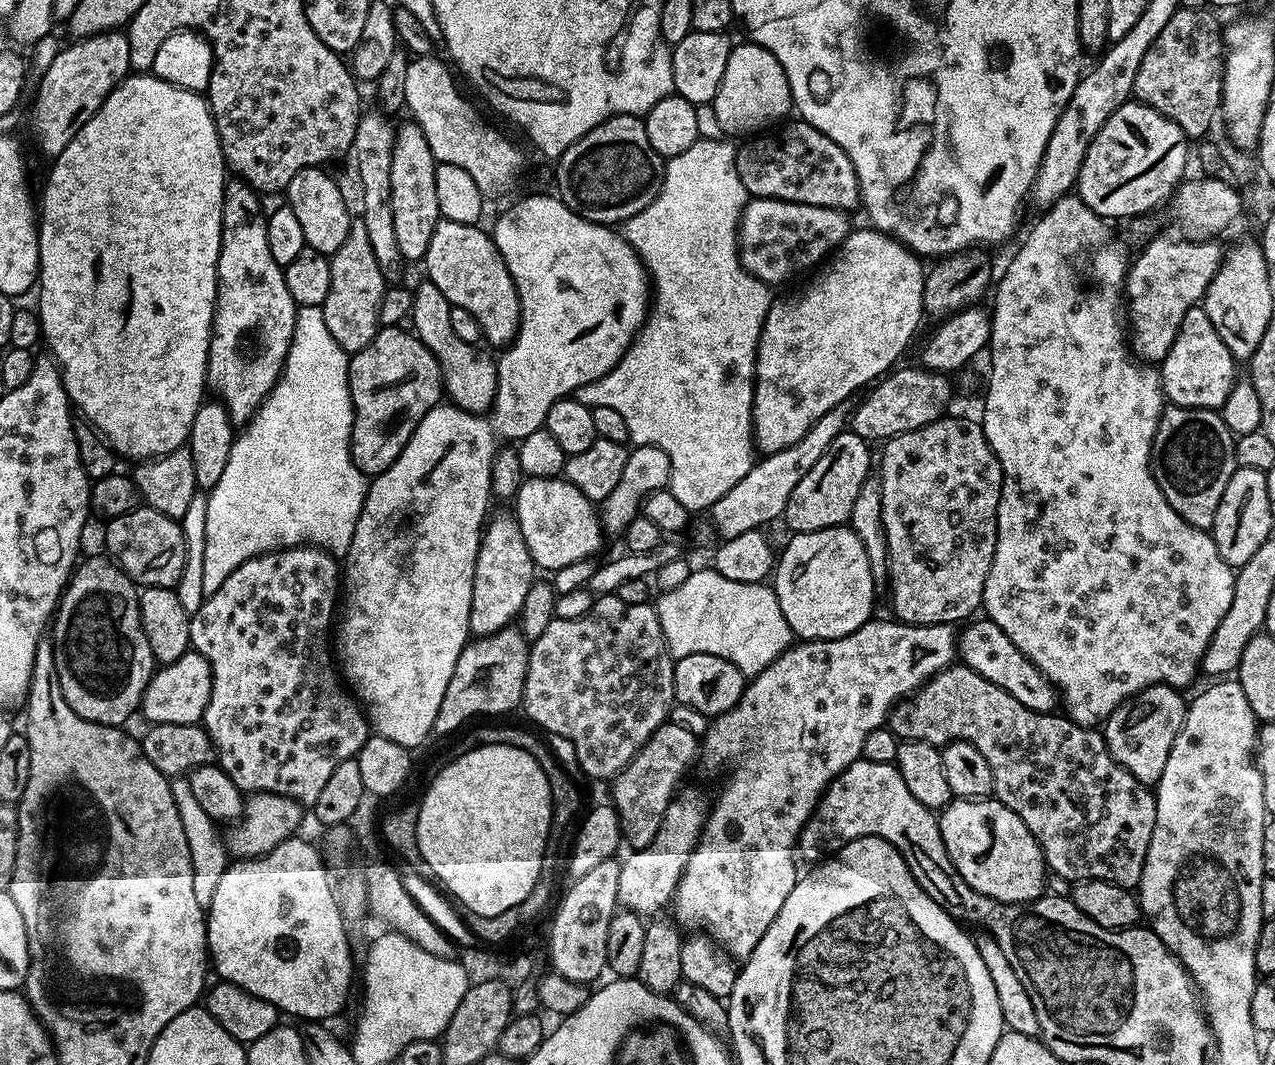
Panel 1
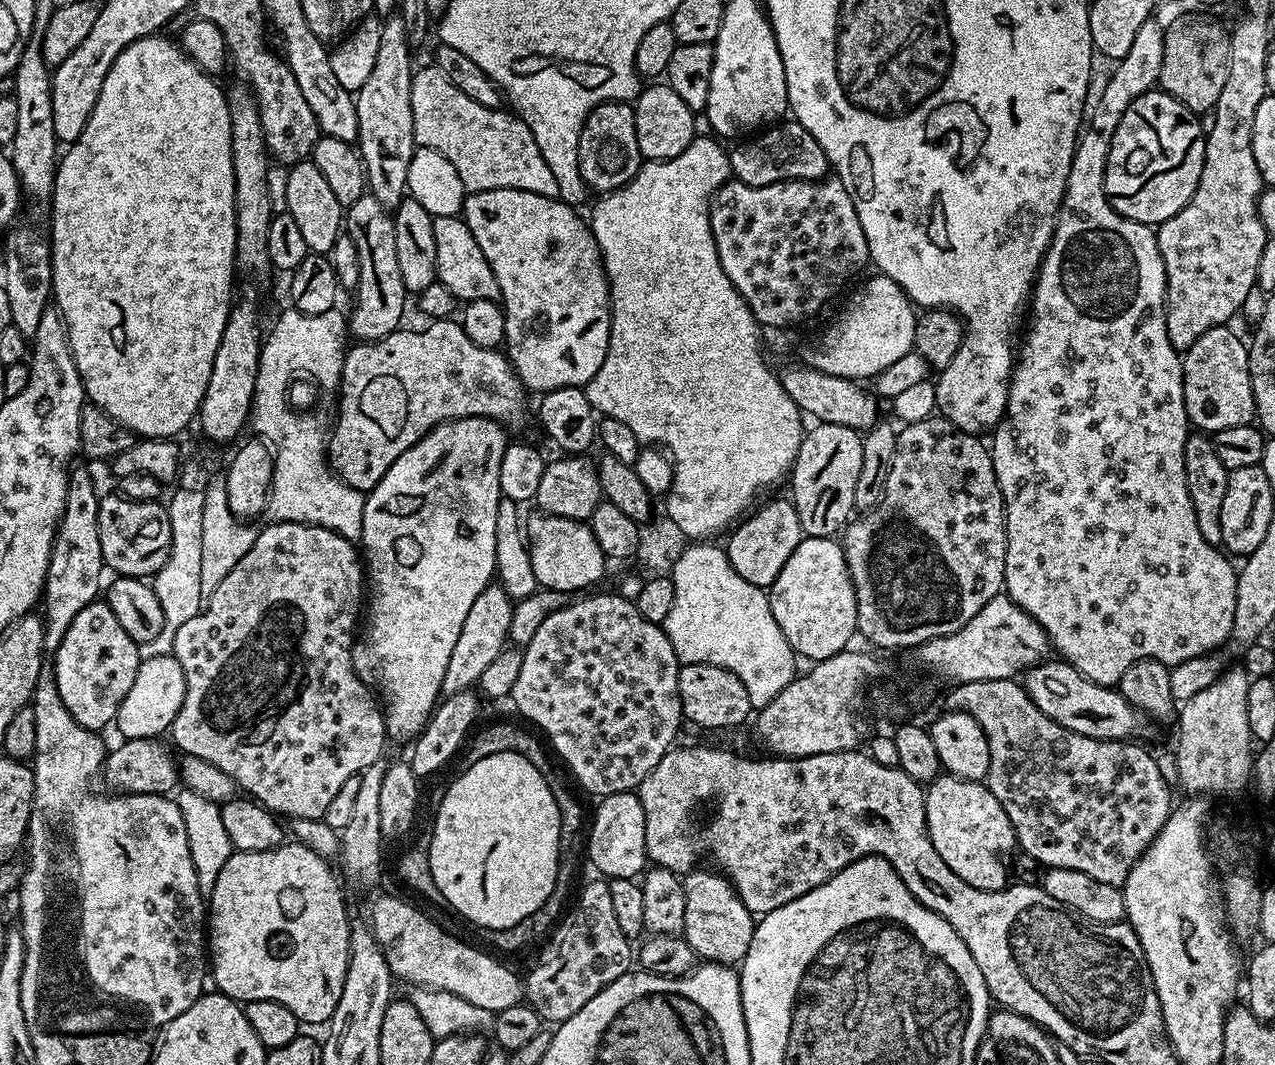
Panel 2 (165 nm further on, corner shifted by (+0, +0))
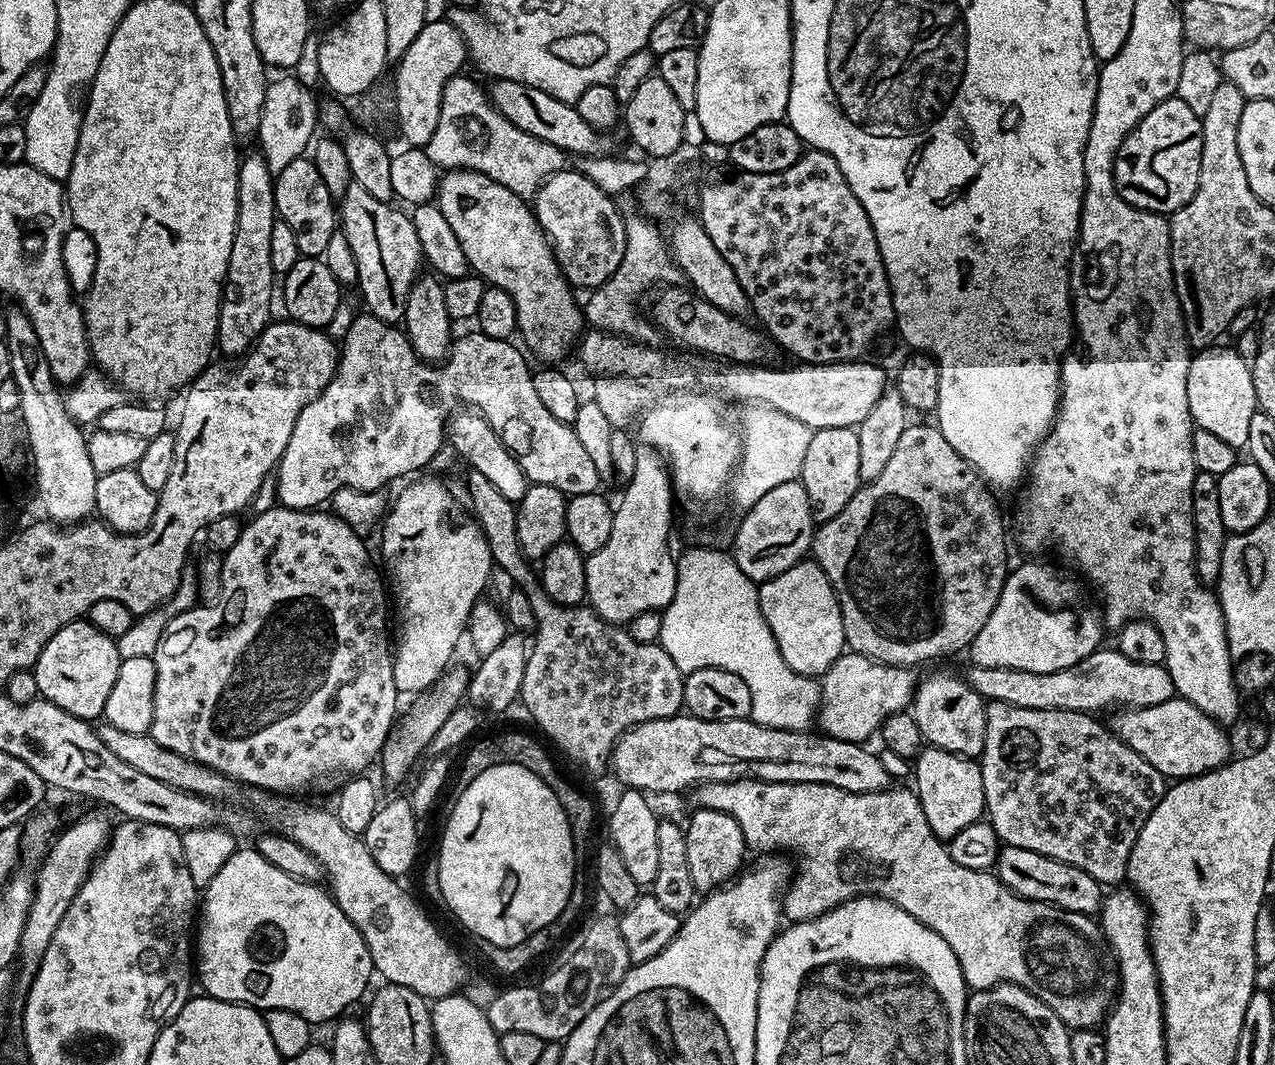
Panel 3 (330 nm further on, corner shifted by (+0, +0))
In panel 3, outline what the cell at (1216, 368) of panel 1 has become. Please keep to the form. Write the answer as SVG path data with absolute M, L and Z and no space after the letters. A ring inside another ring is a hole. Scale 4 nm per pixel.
M1209 346L1197 351L1191 357L1190 370L1186 374L1186 402L1190 406L1192 423L1196 428L1210 430L1210 434L1222 438L1222 442L1230 442L1232 448L1244 450L1247 449L1248 439L1250 438L1250 418L1254 418L1254 414L1258 410L1252 366L1249 361L1240 357L1235 347L1220 347Z

